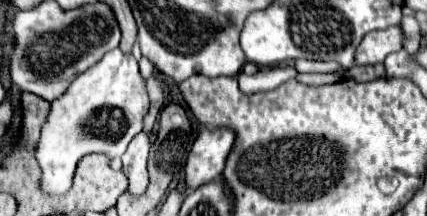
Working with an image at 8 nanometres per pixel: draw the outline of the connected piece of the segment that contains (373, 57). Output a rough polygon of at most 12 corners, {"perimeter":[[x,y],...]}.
{"perimeter":[[400,28],[374,30],[356,50],[356,64],[380,64],[402,48]]}

